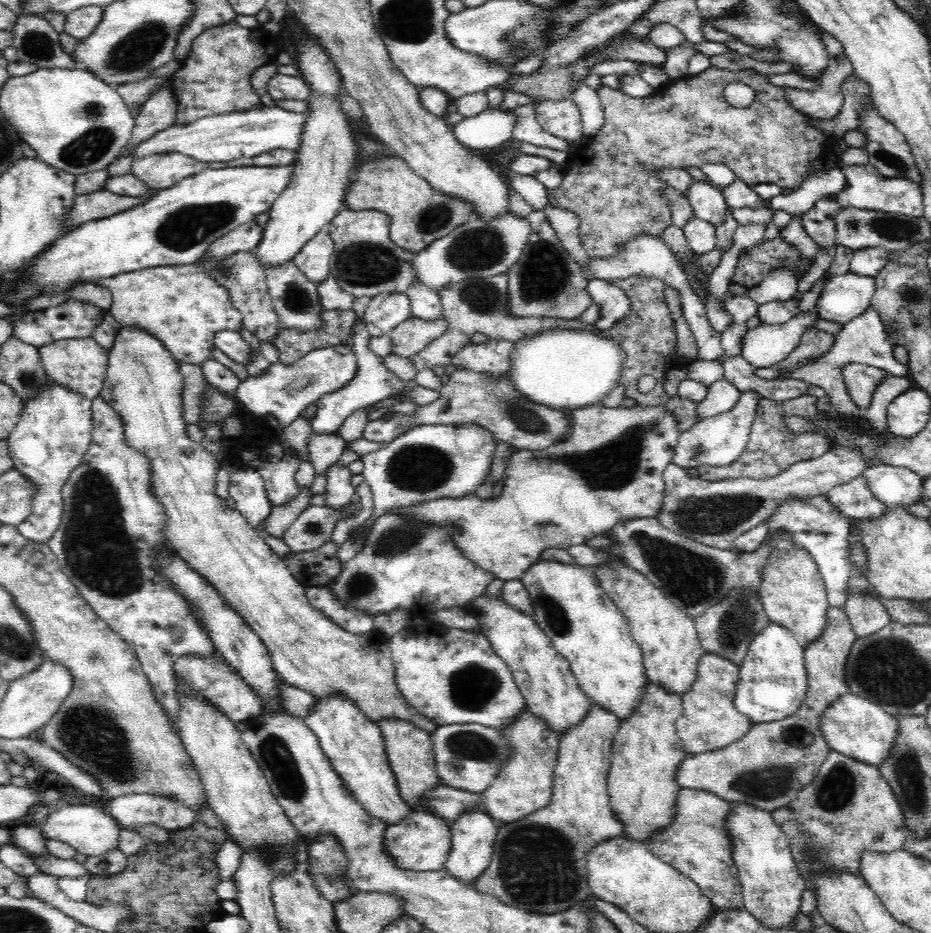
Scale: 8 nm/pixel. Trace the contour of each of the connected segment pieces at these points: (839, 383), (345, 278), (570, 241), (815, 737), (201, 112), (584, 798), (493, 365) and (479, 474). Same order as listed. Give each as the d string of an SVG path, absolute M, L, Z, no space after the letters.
M870 308L870 310L866 311L864 314L858 315L848 324L845 324L834 336L831 349L815 361L808 363L802 368L798 367L791 371L779 370L776 366L768 366L768 368L757 368L754 370L754 373L758 375L758 377L767 380L785 378L800 379L814 386L819 386L830 396L833 409L843 414L843 416L855 416L855 418L866 420L867 416L865 409L860 408L854 403L850 395L846 393L844 381L841 380L840 376L840 368L846 365L866 363L876 368L882 368L882 370L894 376L908 376L908 365L896 361L896 358L892 355L893 347L894 346L889 340L889 335L884 328L884 323L880 320L880 315Z
M377 210L340 211L324 229L334 241L330 263L330 274L338 281L341 289L354 297L370 297L371 299L384 293L407 294L407 290L415 283L416 275L412 263L406 258L400 258L400 248L390 239L390 217Z
M550 204L546 205L543 211L558 235L562 246L572 255L572 258L576 259L576 262L586 268L591 263L592 258L581 243L580 217L564 207L555 207Z
M828 604L823 634L804 647L808 690L800 708L786 718L755 723L742 738L722 749L698 754L688 752L676 770L675 783L680 788L708 791L728 802L753 804L770 813L784 811L786 804L796 798L802 786L811 784L831 750L820 733L820 714L840 694L848 692L844 668L857 638L845 609Z
M235 21L200 34L191 45L186 64L171 77L171 90L178 102L176 123L192 124L204 116L262 106L253 90L251 77L258 68L276 60L279 54L277 40L264 28L246 29Z
M592 702L586 716L578 722L578 724L572 724L568 726L566 730L558 732L558 758L556 758L556 768L554 768L554 779L552 785L552 796L550 796L550 802L544 806L544 808L538 808L514 822L506 822L499 824L496 832L496 840L494 840L494 850L492 850L492 858L490 858L490 864L488 868L472 882L472 885L476 887L476 890L486 894L492 894L500 902L507 904L508 906L515 906L516 908L526 910L532 913L538 914L554 914L562 910L568 910L568 908L574 907L578 902L586 901L588 894L593 894L588 886L588 871L586 871L586 856L588 852L602 840L608 840L608 838L616 838L623 834L626 828L625 824L620 822L620 819L615 815L610 804L609 792L607 789L609 770L611 769L612 758L612 744L613 737L618 732L618 726L620 726L620 718L618 718L613 712L610 712L607 708L600 706L597 702Z
M504 339L483 344L470 343L455 354L452 363L456 369L486 373L494 379L501 379L510 371L510 350L512 341Z
M418 424L410 426L398 438L386 443L384 448L365 454L361 457L364 463L362 476L370 487L374 511L364 537L369 536L376 518L384 514L428 504L440 498L462 498L473 493L475 488L478 488L480 483L488 477L497 444L498 440L495 436L477 424Z

